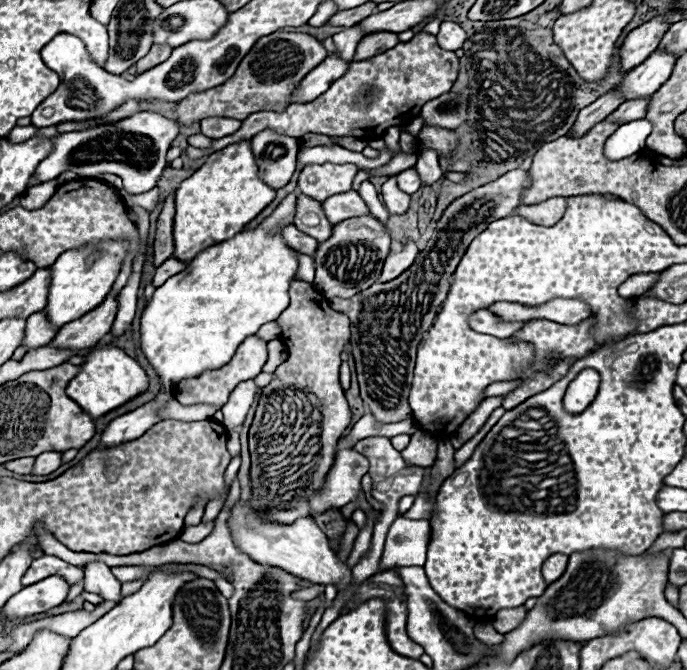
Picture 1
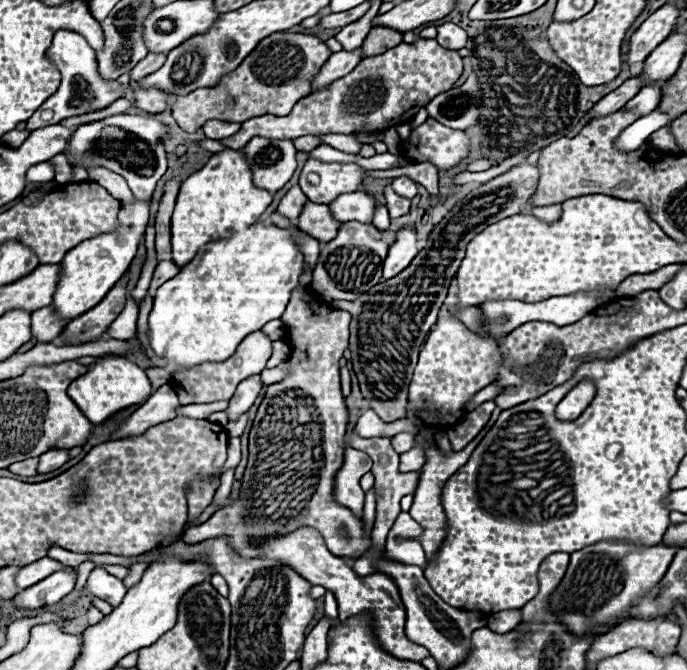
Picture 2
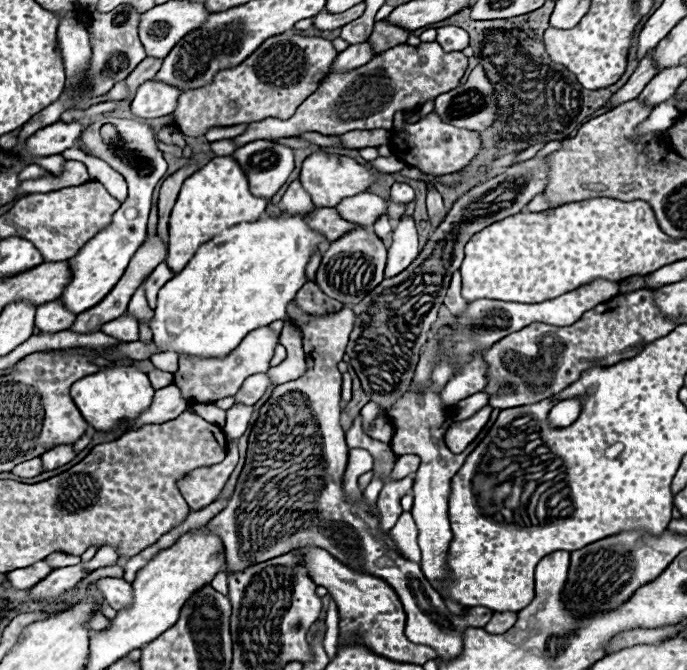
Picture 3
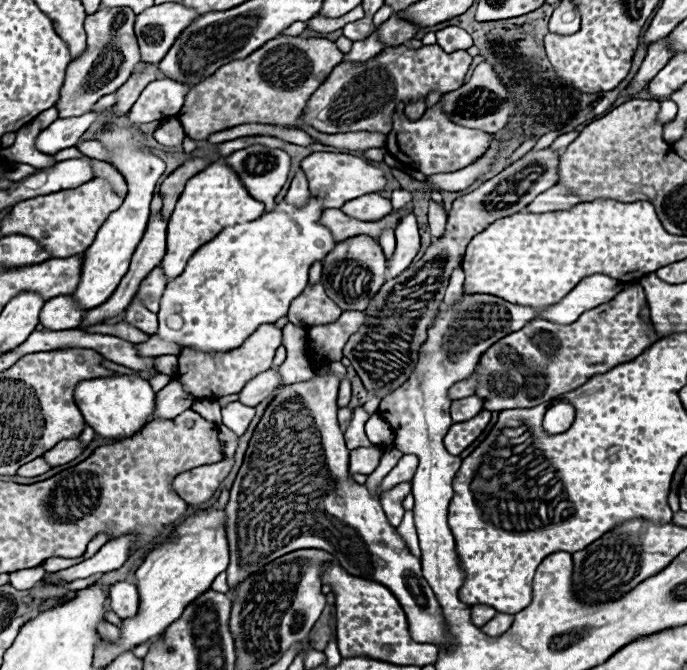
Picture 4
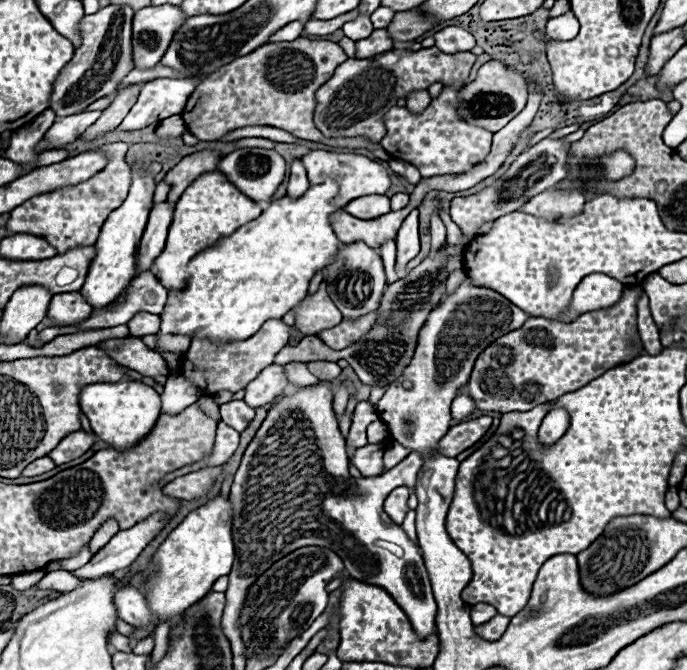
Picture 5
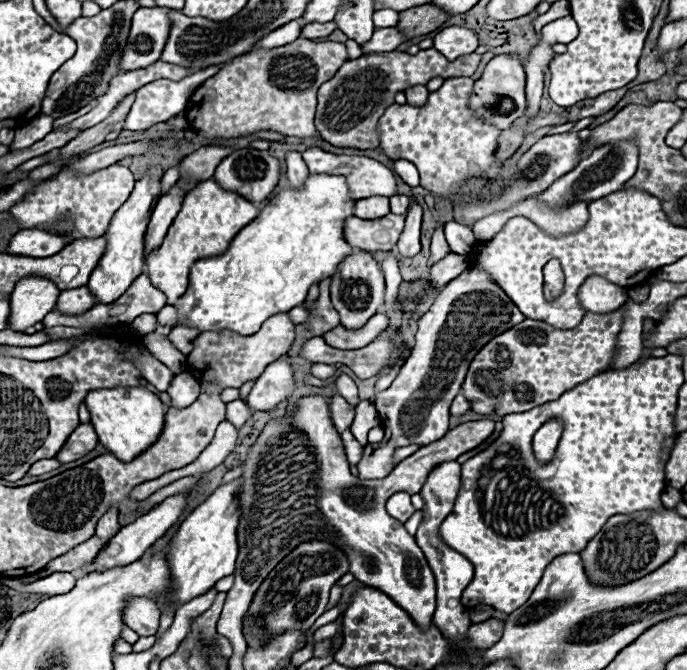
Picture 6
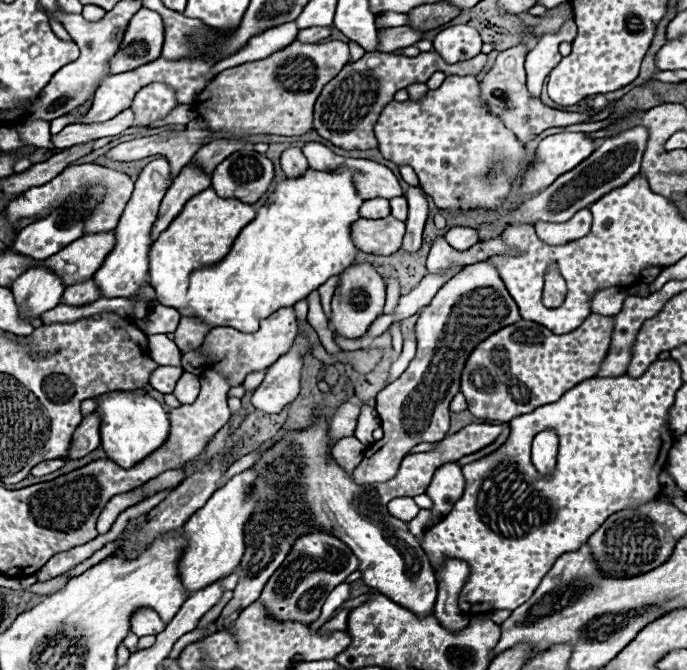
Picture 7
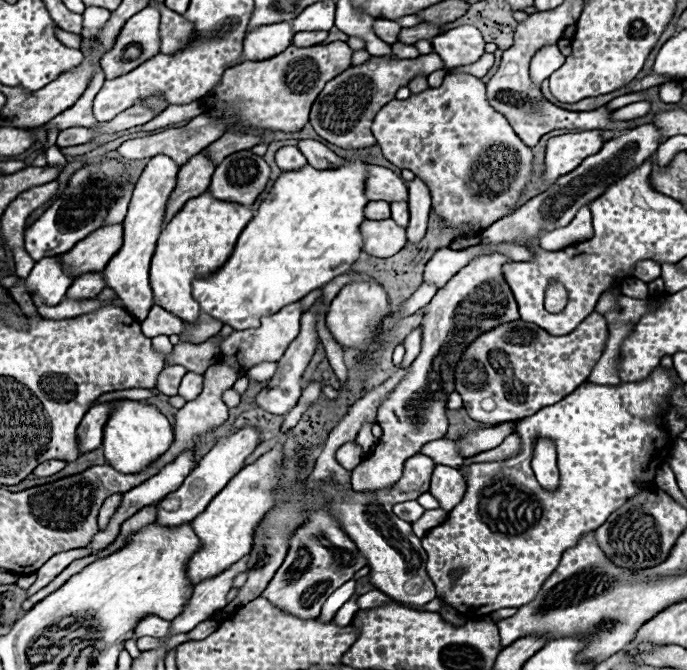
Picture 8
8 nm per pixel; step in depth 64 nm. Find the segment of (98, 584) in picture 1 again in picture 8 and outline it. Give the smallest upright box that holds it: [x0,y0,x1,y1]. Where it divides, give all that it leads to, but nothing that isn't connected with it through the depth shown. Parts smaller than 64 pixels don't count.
[134,614,170,638]

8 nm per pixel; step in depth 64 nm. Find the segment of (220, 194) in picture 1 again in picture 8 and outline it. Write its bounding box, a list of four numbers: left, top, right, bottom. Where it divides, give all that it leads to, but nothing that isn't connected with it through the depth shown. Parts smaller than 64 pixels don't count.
[150,192,254,322]

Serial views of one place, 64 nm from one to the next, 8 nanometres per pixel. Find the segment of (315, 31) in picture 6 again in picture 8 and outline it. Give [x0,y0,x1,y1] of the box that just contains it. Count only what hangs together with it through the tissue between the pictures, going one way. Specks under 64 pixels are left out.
[292,30,328,48]

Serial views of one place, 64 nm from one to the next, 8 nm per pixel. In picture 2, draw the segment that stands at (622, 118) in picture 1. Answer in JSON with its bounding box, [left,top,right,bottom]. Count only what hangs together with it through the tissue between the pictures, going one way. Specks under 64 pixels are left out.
[624,82,664,116]

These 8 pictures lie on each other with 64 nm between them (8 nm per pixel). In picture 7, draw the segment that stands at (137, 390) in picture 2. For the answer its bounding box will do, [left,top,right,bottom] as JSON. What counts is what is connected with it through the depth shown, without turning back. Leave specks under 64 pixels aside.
[96,392,168,468]

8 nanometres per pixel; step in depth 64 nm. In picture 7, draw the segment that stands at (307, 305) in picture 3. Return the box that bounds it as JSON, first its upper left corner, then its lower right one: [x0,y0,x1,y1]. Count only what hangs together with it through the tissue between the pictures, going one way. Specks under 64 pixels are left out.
[318,276,338,320]

